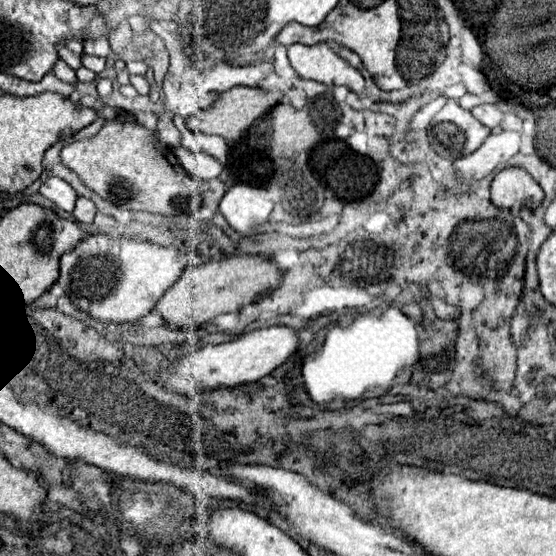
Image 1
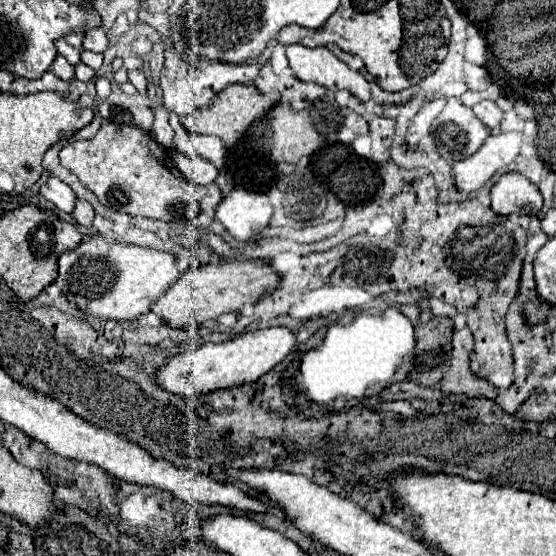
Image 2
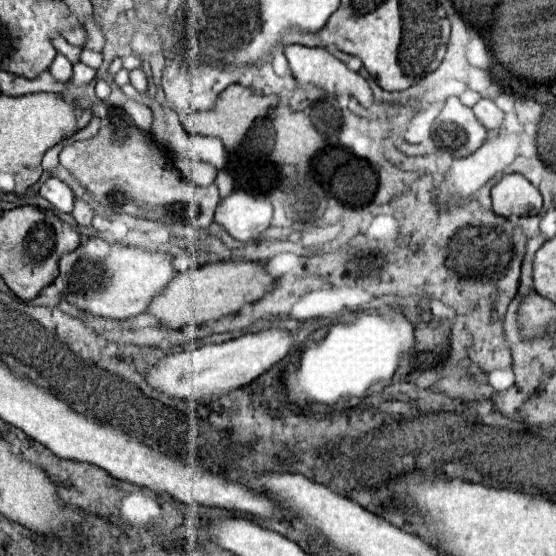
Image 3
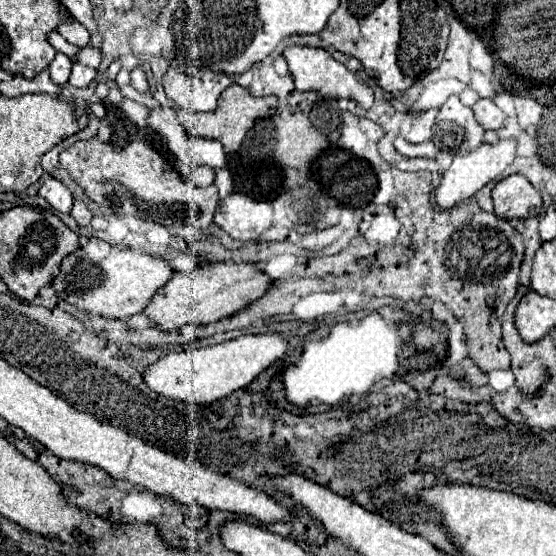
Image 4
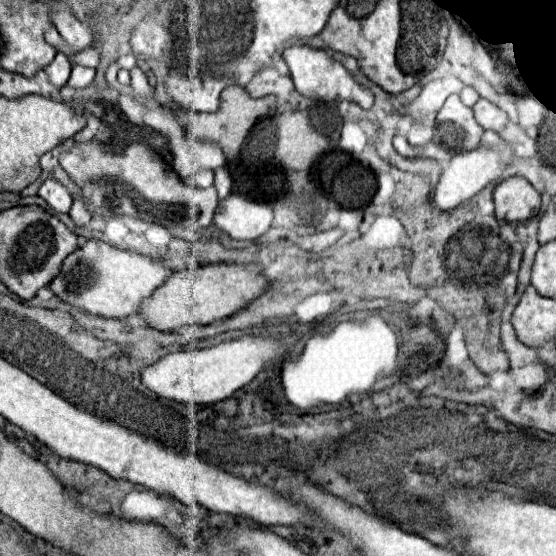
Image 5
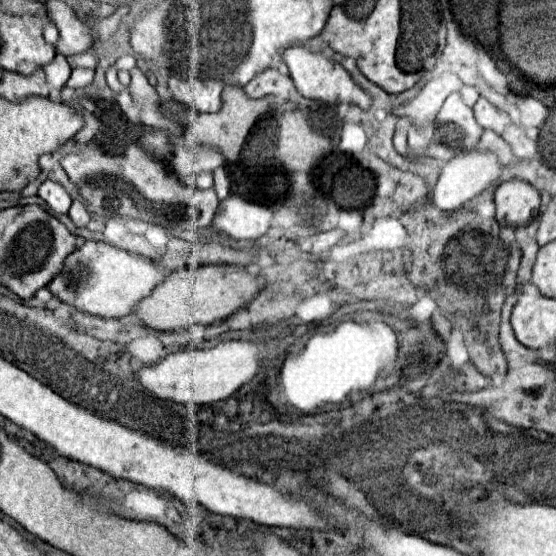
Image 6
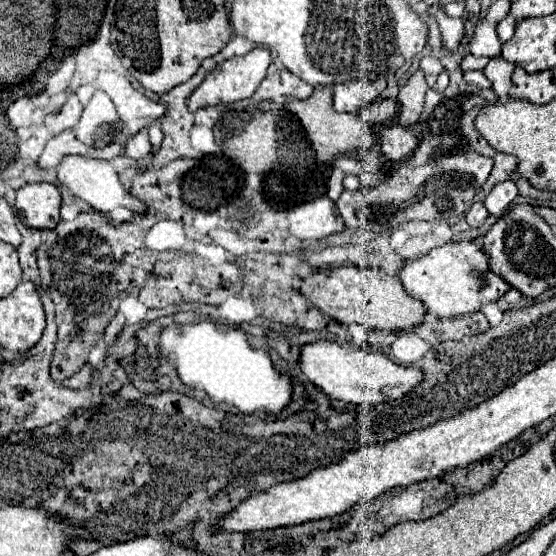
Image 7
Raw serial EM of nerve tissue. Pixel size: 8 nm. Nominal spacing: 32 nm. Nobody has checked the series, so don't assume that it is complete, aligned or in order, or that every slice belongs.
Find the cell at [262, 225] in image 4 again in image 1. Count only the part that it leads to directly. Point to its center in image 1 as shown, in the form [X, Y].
[245, 208]

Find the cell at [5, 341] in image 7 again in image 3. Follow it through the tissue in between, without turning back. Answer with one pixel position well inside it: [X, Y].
[535, 313]

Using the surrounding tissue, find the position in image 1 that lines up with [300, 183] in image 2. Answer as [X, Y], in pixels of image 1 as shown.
[299, 180]

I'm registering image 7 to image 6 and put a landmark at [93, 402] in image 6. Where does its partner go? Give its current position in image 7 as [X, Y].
[462, 402]

